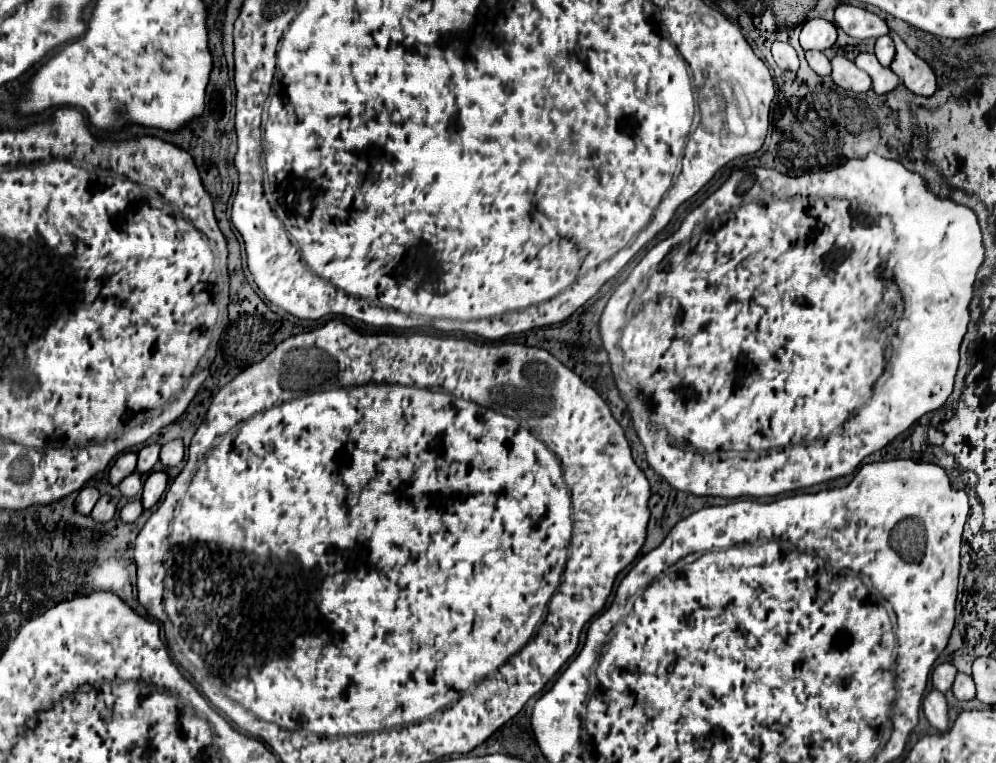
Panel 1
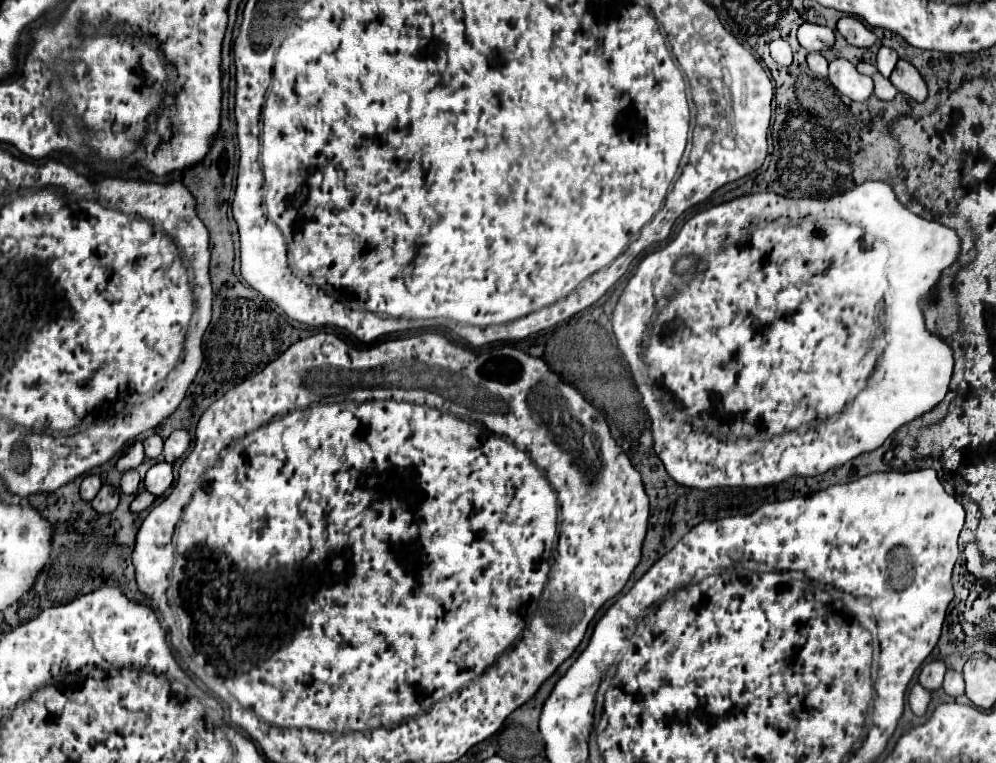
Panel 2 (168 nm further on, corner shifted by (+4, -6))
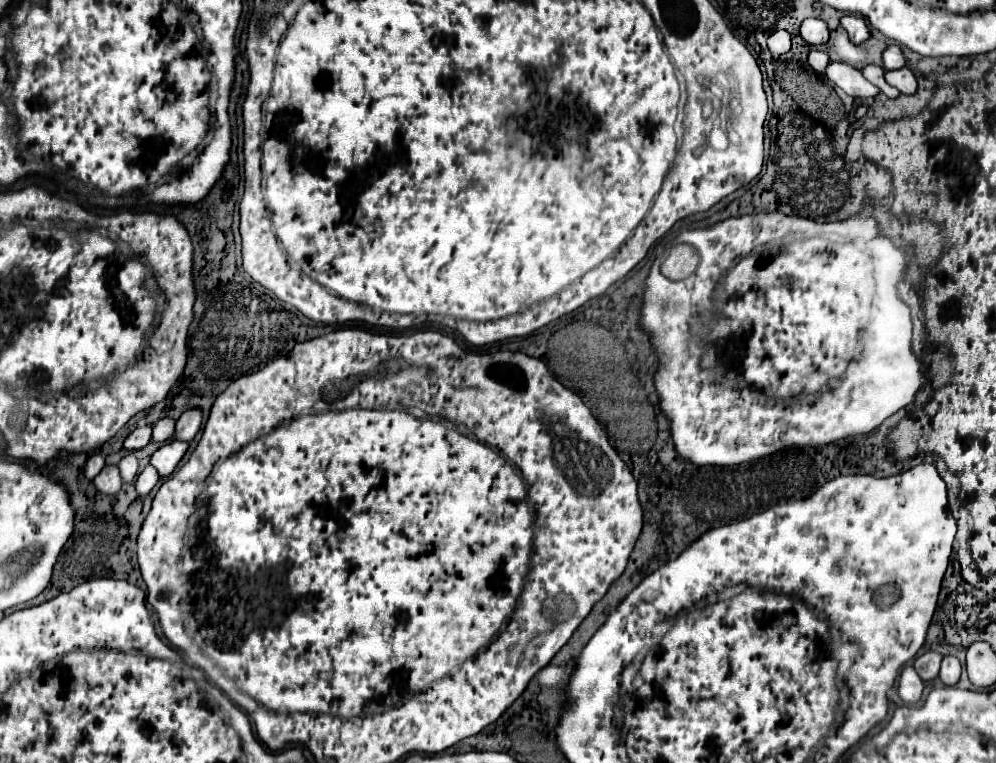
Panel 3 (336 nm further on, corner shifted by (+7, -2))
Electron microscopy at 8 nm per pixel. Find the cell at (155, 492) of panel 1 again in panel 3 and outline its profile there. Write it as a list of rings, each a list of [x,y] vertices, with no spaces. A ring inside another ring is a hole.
[[[169,440],[165,442],[153,456],[151,456],[151,464],[157,468],[159,476],[169,476],[175,466],[181,462],[181,458],[185,456],[189,448],[189,442],[181,442],[181,440]]]

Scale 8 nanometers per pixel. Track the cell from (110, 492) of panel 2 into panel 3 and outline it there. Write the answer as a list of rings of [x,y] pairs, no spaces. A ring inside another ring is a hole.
[[[105,466],[93,480],[95,488],[99,492],[105,494],[117,494],[121,490],[121,474],[119,474],[119,466]]]

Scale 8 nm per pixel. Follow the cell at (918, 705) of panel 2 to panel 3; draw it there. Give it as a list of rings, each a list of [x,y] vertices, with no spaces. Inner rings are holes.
[[[905,666],[905,668],[901,670],[897,692],[899,692],[901,700],[907,702],[907,704],[919,702],[921,692],[923,692],[923,680],[919,678],[919,674],[915,672],[913,666]]]

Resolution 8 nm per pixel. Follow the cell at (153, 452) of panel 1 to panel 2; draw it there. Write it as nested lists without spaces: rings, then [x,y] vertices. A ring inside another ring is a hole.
[[[152,434],[144,440],[144,454],[146,454],[146,460],[156,460],[160,454],[162,454],[162,444],[164,440],[158,436],[158,434]]]

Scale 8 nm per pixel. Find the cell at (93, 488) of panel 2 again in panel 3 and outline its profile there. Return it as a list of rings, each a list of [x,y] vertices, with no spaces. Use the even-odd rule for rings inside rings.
[[[91,454],[89,460],[87,460],[87,464],[85,464],[85,476],[89,480],[93,480],[101,472],[103,466],[105,466],[105,458],[101,454]]]

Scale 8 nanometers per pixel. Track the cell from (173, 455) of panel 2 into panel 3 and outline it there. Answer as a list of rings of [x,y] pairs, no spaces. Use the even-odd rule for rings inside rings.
[[[189,408],[187,412],[183,412],[183,416],[177,420],[175,426],[175,438],[177,440],[193,440],[195,434],[199,432],[203,422],[203,412],[201,408]]]

